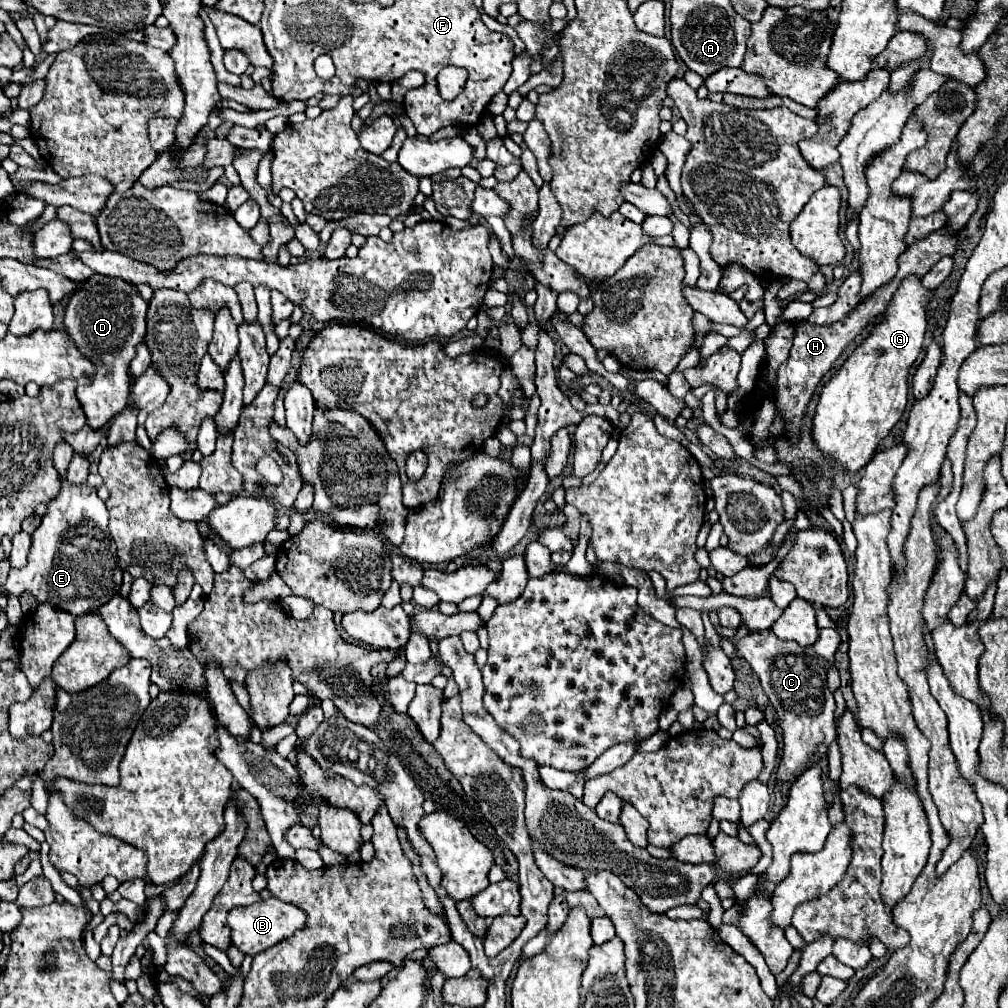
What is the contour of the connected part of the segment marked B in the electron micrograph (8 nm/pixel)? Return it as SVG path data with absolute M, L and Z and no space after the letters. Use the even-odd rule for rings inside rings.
M270 897L266 901L260 901L258 905L232 909L230 915L228 915L228 925L232 929L232 945L236 945L242 953L254 957L260 951L274 947L278 941L292 937L298 929L304 929L306 913L302 909L298 909L296 905L278 901L276 897Z

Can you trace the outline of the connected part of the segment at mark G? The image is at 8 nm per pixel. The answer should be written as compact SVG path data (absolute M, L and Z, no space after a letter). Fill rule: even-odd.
M908 277L902 281L898 291L894 293L882 323L878 323L872 333L852 351L852 355L846 359L846 363L838 369L838 373L824 385L820 393L820 403L814 415L814 443L836 459L836 463L846 473L860 471L876 453L878 443L892 431L892 427L900 421L906 401L908 401L908 373L914 361L918 359L924 343L924 333L928 327L926 311L932 301L934 291L926 289L920 281L920 277Z

